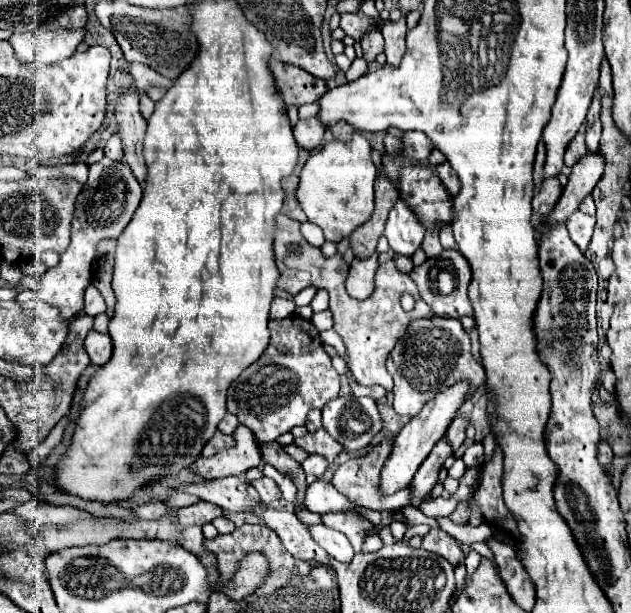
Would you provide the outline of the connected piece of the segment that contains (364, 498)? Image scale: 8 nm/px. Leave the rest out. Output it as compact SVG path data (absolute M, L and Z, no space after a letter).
M384 439L380 445L372 447L370 453L346 461L344 465L340 465L340 467L334 471L332 485L334 485L348 501L352 501L352 503L356 503L358 507L364 507L364 509L372 509L372 511L400 511L400 509L408 507L408 505L410 505L410 487L406 487L404 491L398 491L398 493L394 493L394 495L382 495L382 493L378 491L380 469L382 469L382 463L388 459L390 447L392 447L392 439Z

